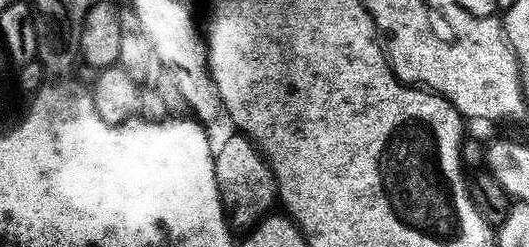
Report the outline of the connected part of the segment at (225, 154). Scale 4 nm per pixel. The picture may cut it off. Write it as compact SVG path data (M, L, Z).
M234 133L231 139L223 141L222 148L217 148L214 172L218 192L222 194L222 206L226 209L231 228L254 229L275 210L278 185L274 172L271 171L270 164L266 162L261 150L245 134Z

